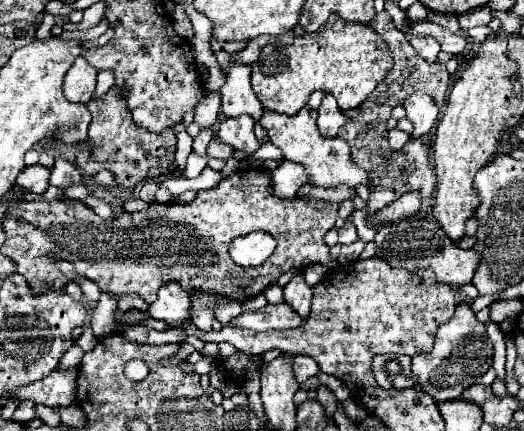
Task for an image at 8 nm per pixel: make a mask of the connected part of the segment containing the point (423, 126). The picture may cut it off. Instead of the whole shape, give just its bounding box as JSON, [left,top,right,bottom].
[402,93,438,139]

